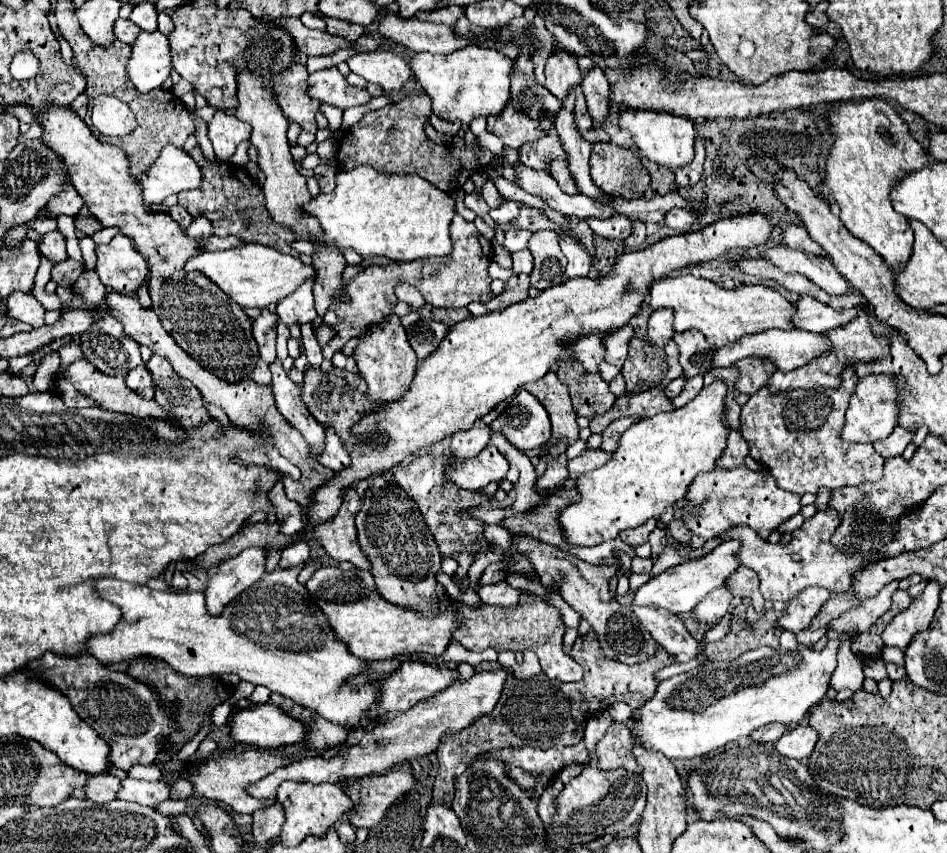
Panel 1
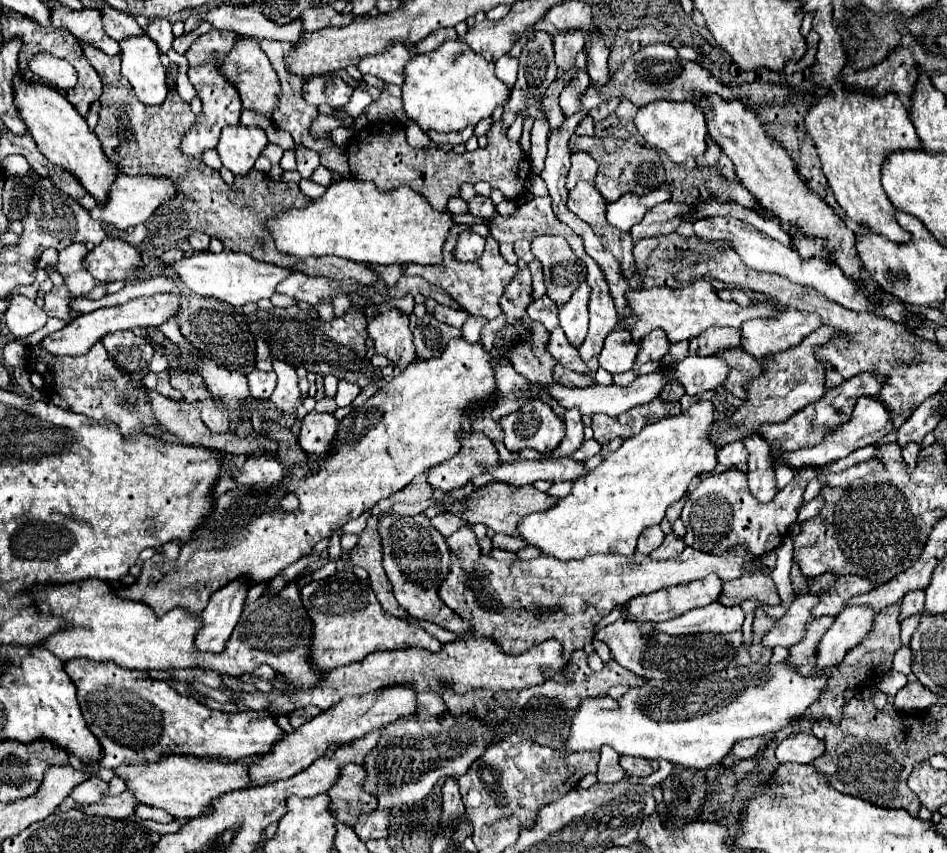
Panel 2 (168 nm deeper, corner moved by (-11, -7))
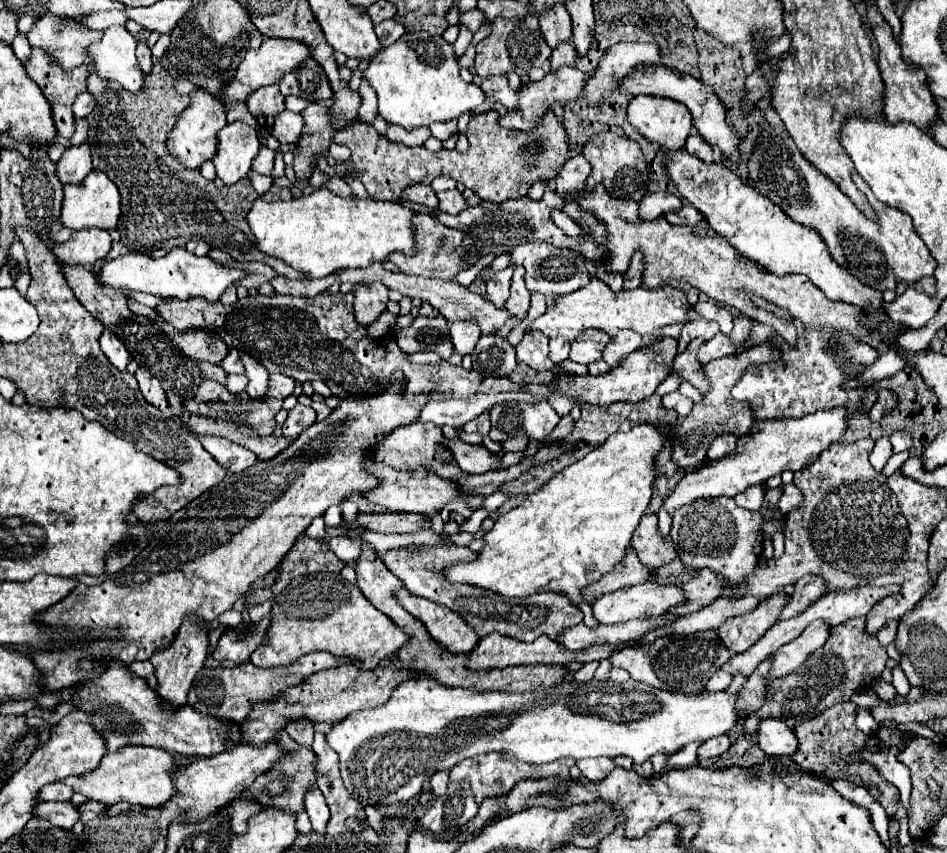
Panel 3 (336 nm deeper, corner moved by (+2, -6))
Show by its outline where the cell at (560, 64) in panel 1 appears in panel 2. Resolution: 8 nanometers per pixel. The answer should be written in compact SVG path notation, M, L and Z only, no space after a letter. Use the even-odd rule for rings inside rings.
M559 33L553 37L555 45L555 63L559 71L575 69L575 57L585 49L585 37L583 33Z

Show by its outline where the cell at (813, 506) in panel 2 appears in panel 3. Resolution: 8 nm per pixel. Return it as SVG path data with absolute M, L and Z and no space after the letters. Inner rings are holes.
M782 484L782 496L778 500L778 508L782 514L788 514L792 508L796 508L802 502L802 492L794 484Z

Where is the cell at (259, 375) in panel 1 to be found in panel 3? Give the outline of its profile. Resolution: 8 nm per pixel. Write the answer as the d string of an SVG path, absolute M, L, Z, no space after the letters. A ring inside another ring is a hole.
M230 374L228 378L226 378L226 390L228 392L232 392L232 394L240 394L240 392L244 392L244 388L246 388L246 384L248 384L248 378L242 374L242 376L238 376L238 374Z

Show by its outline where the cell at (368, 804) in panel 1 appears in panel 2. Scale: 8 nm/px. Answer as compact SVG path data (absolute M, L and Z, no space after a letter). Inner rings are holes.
M349 763L341 769L341 777L335 787L329 789L329 797L333 801L331 807L335 809L337 819L349 827L355 827L357 819L363 813L371 813L377 809L375 797L363 789L365 779L365 769Z

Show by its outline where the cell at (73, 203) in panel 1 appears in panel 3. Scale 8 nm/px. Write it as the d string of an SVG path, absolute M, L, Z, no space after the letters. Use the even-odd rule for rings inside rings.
M88 140L80 146L68 146L62 158L56 162L56 174L62 184L78 184L92 170L92 156Z

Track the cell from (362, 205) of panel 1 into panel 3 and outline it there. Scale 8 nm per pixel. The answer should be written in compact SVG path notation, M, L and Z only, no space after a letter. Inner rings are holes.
M320 188L308 196L294 198L290 202L264 202L256 200L248 212L248 224L256 238L260 252L284 260L290 268L304 274L308 280L324 278L342 268L364 268L374 262L384 262L392 252L414 254L414 230L412 230L414 210L396 204L396 202L378 202L378 200L354 200L340 198L334 192Z

